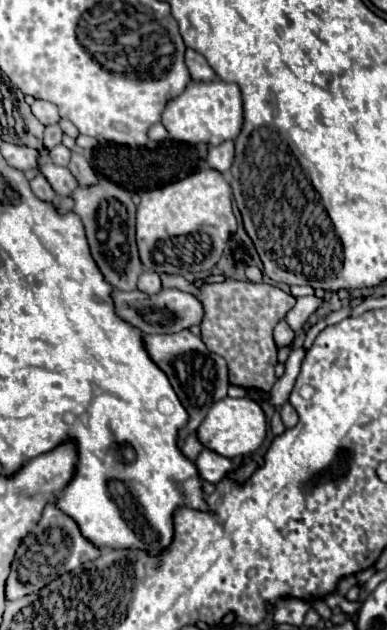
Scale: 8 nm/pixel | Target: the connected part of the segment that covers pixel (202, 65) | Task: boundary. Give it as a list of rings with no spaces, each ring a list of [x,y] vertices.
[[[186,49],[186,65],[190,69],[192,81],[214,81],[216,79],[216,73],[212,71],[212,67],[194,49]]]

